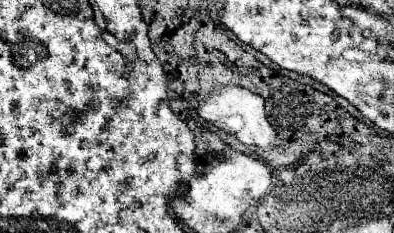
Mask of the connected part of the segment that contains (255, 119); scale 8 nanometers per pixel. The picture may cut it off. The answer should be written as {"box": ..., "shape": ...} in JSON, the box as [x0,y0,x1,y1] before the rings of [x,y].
{"box":[198,86,284,148],"shape":[[[224,86],[220,92],[216,92],[210,100],[204,100],[198,104],[198,112],[204,120],[214,122],[216,126],[220,126],[220,130],[236,136],[242,144],[246,146],[256,146],[256,148],[272,148],[272,146],[282,146],[284,140],[274,132],[274,128],[270,126],[268,118],[266,118],[266,110],[264,110],[264,98],[244,90],[240,86]]]}

